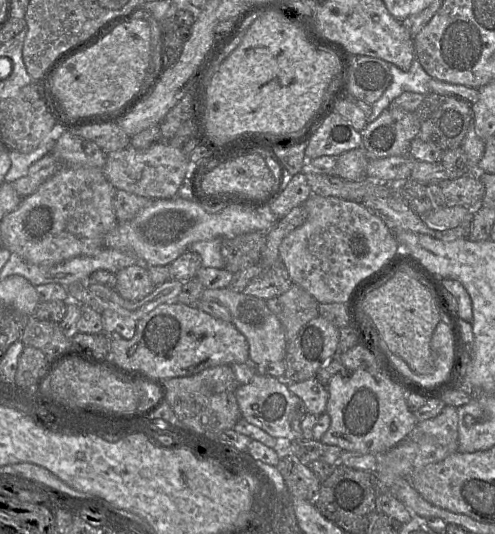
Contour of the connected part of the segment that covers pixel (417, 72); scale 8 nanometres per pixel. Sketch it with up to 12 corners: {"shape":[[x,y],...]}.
{"shape":[[416,57],[408,71],[390,63],[392,81],[372,105],[375,121],[404,92],[431,93],[432,77]]}

